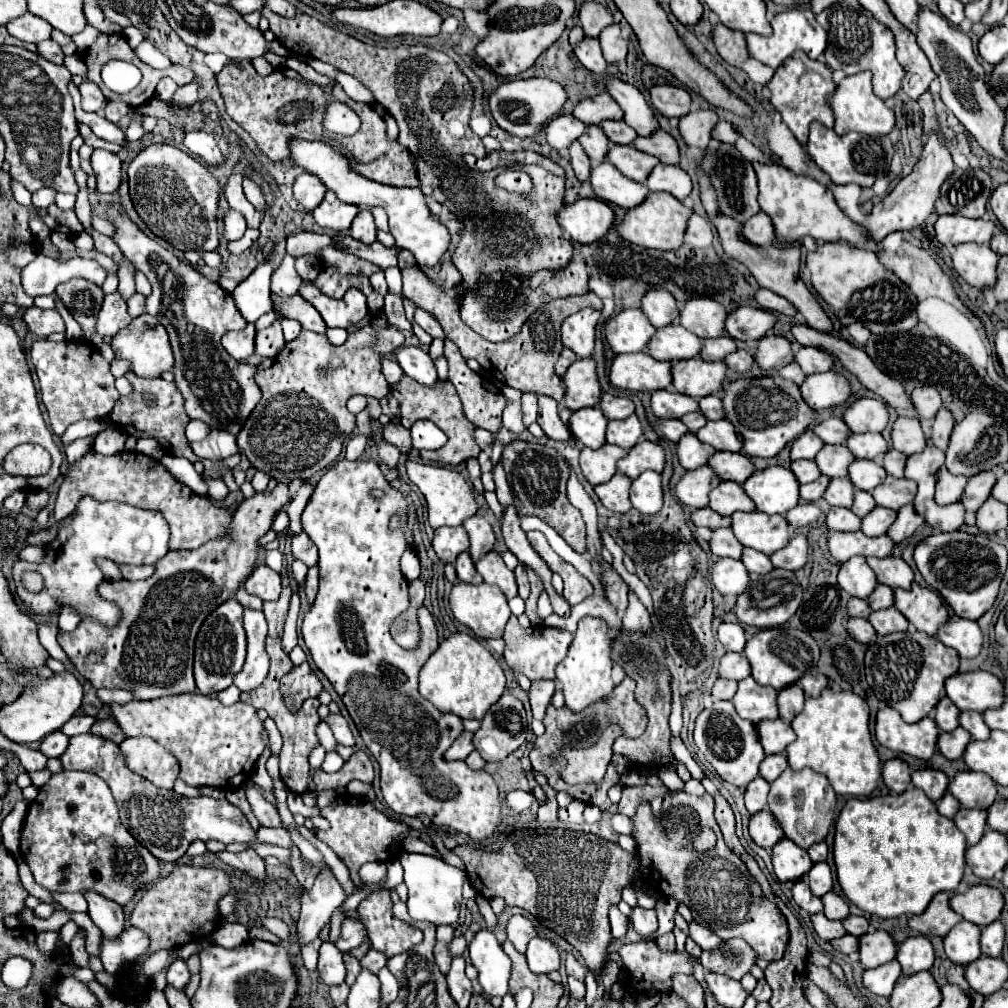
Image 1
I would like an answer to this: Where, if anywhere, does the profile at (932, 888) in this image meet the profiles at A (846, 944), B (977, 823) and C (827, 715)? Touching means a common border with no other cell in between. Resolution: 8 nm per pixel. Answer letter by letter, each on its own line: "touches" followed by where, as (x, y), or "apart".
A: apart
B: touches (960, 831)
C: touches (858, 796)

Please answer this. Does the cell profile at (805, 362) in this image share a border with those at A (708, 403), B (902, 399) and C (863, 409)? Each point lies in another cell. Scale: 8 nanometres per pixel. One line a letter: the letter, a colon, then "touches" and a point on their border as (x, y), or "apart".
A: apart
B: touches (822, 349)
C: apart

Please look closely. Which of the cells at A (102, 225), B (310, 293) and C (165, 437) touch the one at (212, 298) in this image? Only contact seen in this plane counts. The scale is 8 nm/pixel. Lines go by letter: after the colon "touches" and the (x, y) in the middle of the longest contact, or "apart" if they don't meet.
A: touches (112, 225)
B: apart
C: touches (183, 399)

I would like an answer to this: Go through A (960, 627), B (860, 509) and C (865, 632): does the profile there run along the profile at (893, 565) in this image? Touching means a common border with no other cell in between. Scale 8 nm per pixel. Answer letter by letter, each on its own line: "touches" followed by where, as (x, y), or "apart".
A: apart
B: apart
C: apart

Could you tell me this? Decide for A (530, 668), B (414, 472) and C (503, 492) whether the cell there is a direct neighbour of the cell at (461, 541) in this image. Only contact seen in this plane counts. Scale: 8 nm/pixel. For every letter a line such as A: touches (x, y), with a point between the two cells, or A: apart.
A: apart
B: touches (449, 525)
C: apart

